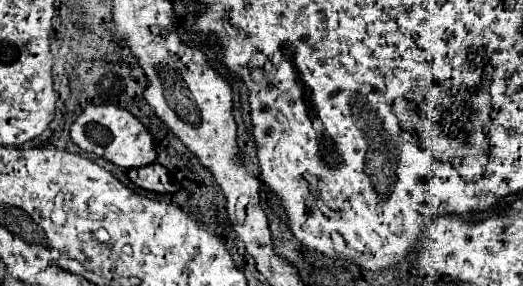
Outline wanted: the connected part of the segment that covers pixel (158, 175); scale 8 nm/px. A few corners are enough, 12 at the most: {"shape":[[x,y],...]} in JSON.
{"shape":[[160,164],[128,170],[128,178],[150,192],[176,192]]}

